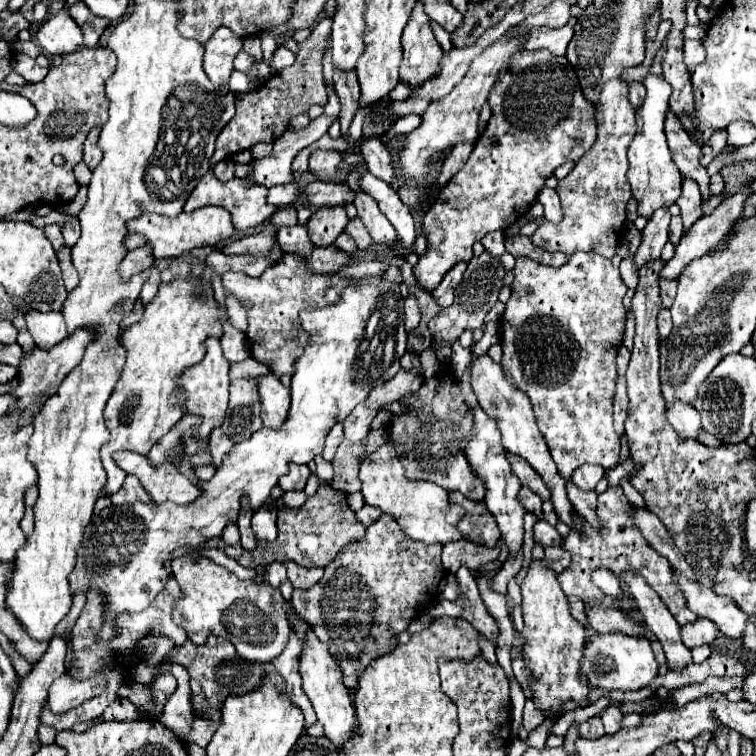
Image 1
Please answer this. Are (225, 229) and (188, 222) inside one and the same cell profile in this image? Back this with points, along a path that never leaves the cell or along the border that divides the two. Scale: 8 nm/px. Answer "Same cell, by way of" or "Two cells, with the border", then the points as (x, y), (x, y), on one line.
Same cell, by way of (206, 227)

